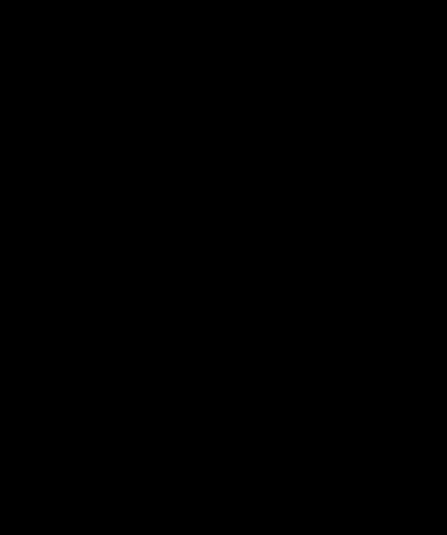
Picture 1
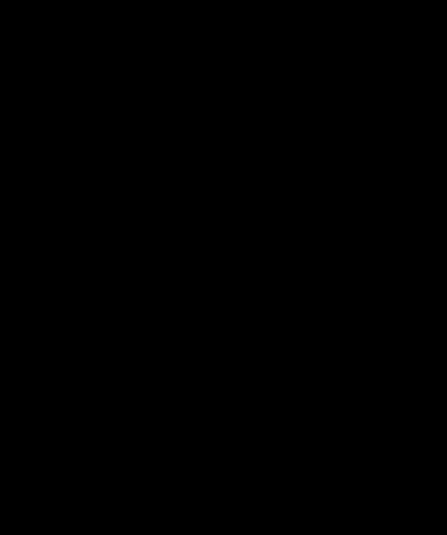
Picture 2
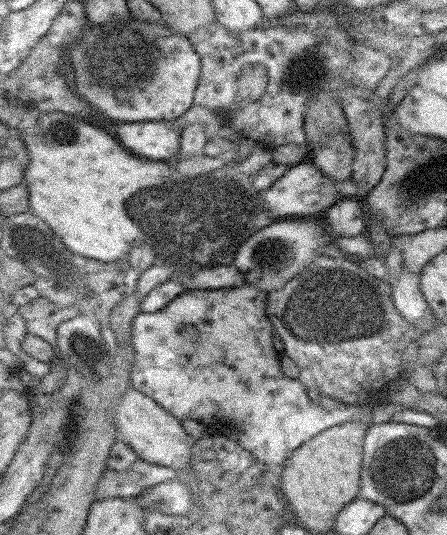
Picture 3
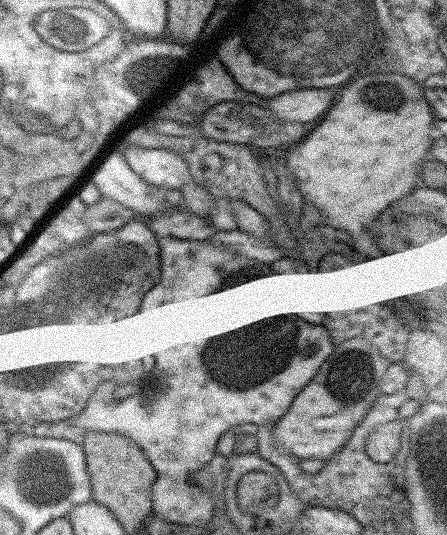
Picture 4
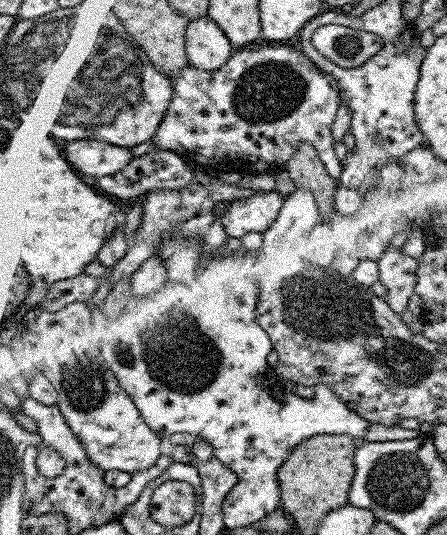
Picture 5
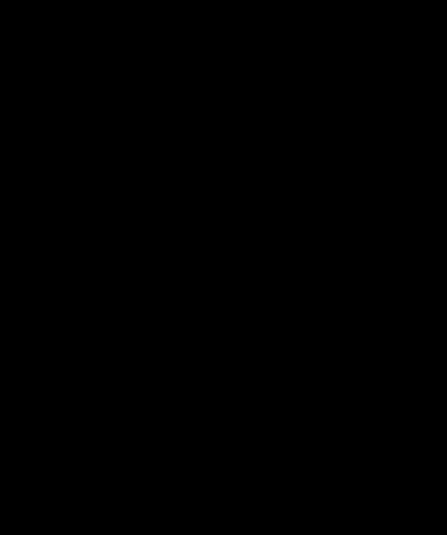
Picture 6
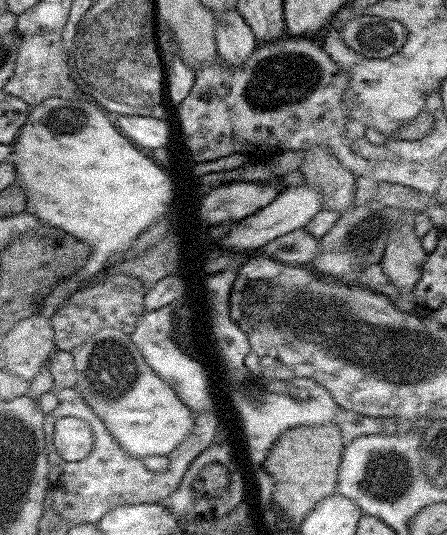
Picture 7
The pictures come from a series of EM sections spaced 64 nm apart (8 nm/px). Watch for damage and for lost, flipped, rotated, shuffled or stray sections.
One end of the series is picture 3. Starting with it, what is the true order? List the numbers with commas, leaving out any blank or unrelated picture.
3, 5, 4, 7

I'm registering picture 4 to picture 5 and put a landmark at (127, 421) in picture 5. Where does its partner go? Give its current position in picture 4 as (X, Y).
(305, 409)

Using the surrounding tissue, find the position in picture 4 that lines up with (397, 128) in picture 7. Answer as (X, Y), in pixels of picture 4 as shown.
(48, 121)

